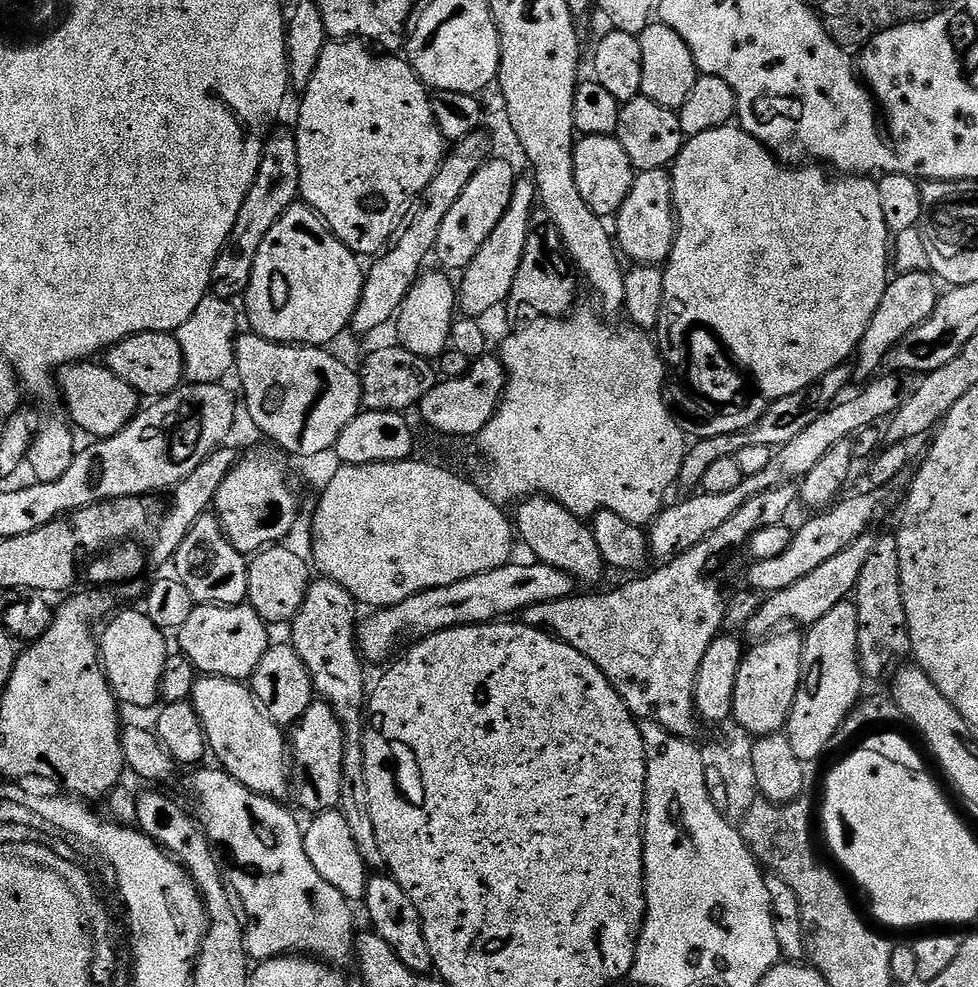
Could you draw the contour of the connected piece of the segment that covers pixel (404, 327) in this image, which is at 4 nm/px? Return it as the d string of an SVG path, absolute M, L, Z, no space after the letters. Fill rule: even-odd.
M425 271L421 275L409 290L395 321L396 328L400 331L399 347L429 362L435 361L449 351L452 326L458 319L457 285L450 277L443 276L448 274L440 272Z

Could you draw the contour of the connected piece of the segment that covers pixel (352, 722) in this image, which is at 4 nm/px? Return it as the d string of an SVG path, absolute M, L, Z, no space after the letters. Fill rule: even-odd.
M327 578L313 579L300 607L300 613L290 621L290 643L302 658L312 679L315 695L334 710L344 728L344 757L342 758L342 794L338 811L344 816L346 826L354 837L354 846L362 854L369 869L385 867L384 855L374 834L370 818L370 794L366 790L364 765L364 729L366 727L366 688L364 692L364 667L358 647L358 601L341 584Z

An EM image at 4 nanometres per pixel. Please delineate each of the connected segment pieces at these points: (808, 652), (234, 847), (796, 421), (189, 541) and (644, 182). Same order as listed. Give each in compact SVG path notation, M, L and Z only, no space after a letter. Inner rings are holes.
M847 599L834 606L834 610L822 614L804 636L800 685L786 725L790 747L800 760L811 762L829 751L830 738L834 738L843 720L862 699L863 675L858 650L858 610L855 603Z
M204 767L193 771L197 772L192 776L192 796L208 839L228 855L226 880L242 909L249 957L261 962L287 954L311 954L333 966L351 961L353 905L306 858L301 825L296 825L281 801L251 792L219 767Z
M845 362L838 365L834 370L830 370L818 382L814 382L806 390L802 390L798 394L790 394L781 400L773 400L767 406L764 417L753 426L752 429L734 432L730 436L719 436L718 438L710 438L709 440L696 440L695 443L685 451L684 461L680 467L679 483L685 484L686 487L692 488L703 485L706 470L710 470L710 466L714 462L718 462L718 458L726 458L727 456L735 456L737 450L747 444L761 444L770 449L781 448L784 444L794 442L794 438L798 438L798 434L802 434L802 430L808 429L814 422L818 422L818 418L822 418L822 414L826 414L833 406L845 395L844 392L848 388L848 383L852 380L851 363Z
M205 514L194 522L190 534L178 546L174 557L175 579L180 580L190 590L196 604L243 604L248 598L248 566L245 553L234 547L228 535L220 527L215 515Z
M668 168L646 170L632 183L626 202L614 217L618 248L636 264L660 266L667 261L676 240L676 209L672 207L672 174ZM625 252L625 253L624 253Z

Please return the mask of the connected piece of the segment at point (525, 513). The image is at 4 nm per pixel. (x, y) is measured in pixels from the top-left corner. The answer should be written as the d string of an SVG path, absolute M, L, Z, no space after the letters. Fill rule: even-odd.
M529 496L515 505L514 528L524 544L541 564L552 564L573 578L596 580L606 571L598 542L594 542L591 527L581 517L566 510L558 501L547 496Z

